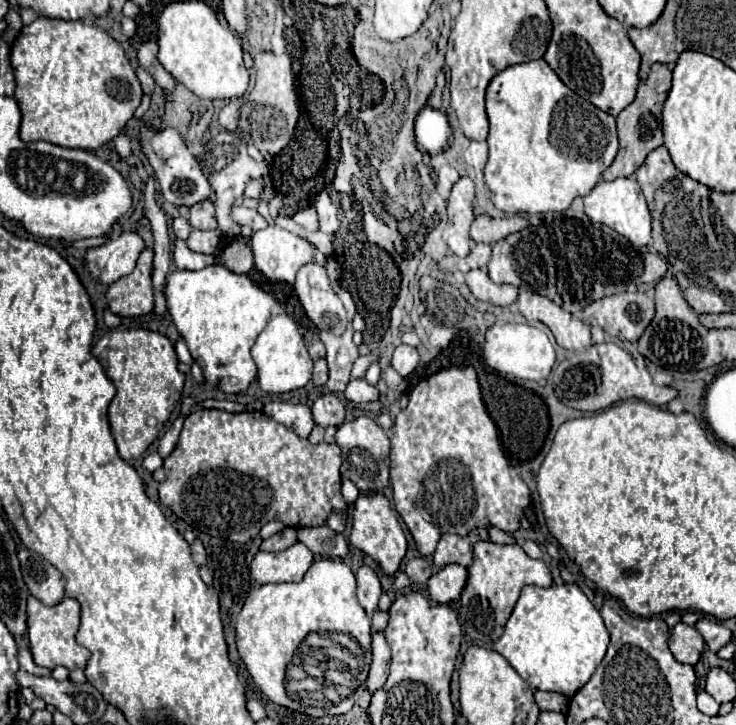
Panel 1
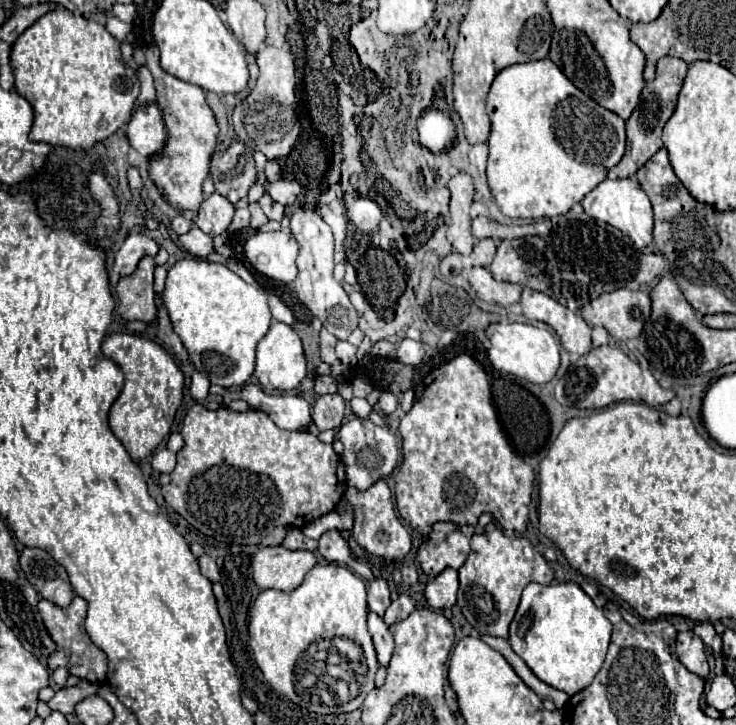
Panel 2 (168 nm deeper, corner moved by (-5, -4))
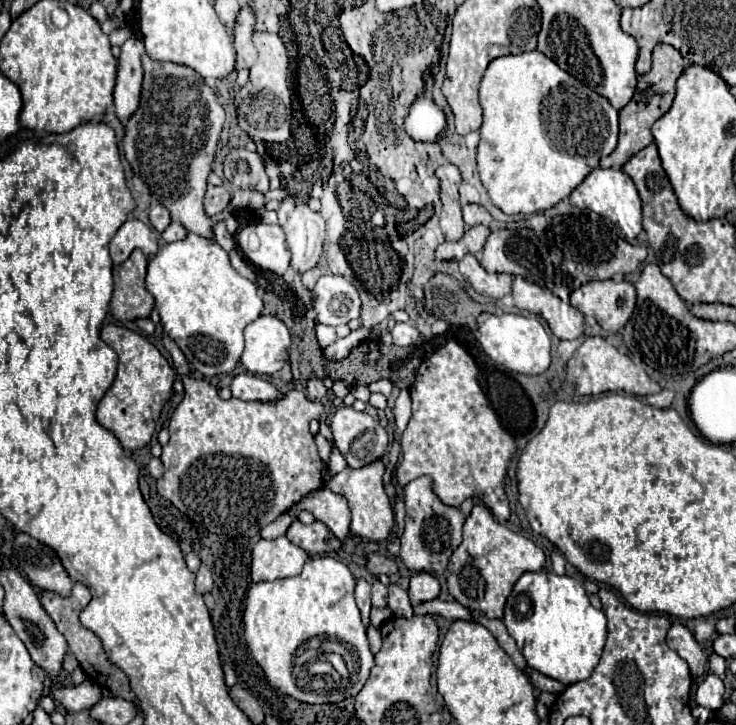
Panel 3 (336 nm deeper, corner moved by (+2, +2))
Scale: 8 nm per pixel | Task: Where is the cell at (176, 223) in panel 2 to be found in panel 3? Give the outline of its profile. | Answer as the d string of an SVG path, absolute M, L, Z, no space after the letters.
M154 205L152 211L150 211L150 223L154 225L154 229L158 233L162 233L168 225L170 225L170 211L164 207L164 205Z

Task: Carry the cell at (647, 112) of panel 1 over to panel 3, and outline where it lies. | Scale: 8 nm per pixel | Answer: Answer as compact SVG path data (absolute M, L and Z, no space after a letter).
M656 45L652 53L652 71L646 75L638 77L638 87L632 97L632 101L620 111L620 137L618 137L618 147L610 157L604 157L600 161L600 167L610 167L610 169L622 169L624 163L634 157L638 151L642 151L646 145L654 141L650 127L656 119L660 119L672 105L674 101L674 91L676 91L676 79L684 71L684 59L680 51L676 51L672 45Z

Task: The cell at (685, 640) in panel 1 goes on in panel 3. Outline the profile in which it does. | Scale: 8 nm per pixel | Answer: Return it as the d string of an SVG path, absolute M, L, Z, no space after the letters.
M674 623L674 625L670 627L670 631L668 631L666 641L668 641L668 647L674 649L674 651L690 665L690 673L692 673L694 677L700 677L700 675L704 673L708 659L706 659L706 655L702 653L700 645L696 643L694 635L692 635L684 625Z

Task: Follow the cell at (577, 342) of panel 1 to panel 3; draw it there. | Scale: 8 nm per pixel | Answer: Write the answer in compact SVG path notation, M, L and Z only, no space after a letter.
M514 277L512 285L514 305L518 309L526 309L546 319L550 331L558 339L578 339L584 333L584 315L566 305L560 297L552 295L546 287L526 281L524 277Z

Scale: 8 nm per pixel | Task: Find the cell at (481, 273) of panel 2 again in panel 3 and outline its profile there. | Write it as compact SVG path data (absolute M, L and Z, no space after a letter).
M474 255L460 261L460 273L470 281L476 293L492 299L502 299L512 291L512 277L506 273L488 273Z

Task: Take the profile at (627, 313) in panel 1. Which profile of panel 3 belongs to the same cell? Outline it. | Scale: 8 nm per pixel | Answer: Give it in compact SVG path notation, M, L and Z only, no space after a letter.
M608 279L608 281L590 281L590 283L582 285L580 289L576 289L570 295L570 303L578 311L582 311L586 317L594 317L604 331L618 333L618 331L624 329L626 321L630 319L630 315L636 307L636 289L628 281L612 281L612 279Z

